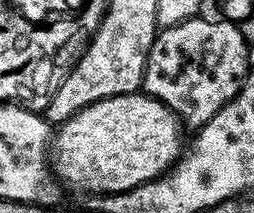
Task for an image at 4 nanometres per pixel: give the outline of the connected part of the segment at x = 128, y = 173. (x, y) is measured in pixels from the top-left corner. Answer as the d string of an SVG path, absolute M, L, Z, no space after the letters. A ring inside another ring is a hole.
M142 91L92 99L66 119L54 133L49 159L60 185L86 194L128 192L155 180L179 159L184 147L179 117Z

